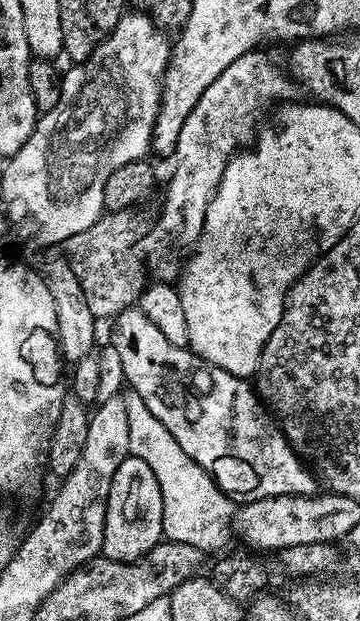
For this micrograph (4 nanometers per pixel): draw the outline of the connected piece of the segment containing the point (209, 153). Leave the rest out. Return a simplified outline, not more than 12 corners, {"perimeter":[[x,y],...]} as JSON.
{"perimeter":[[236,57],[188,113],[157,234],[190,249],[226,162],[295,80]]}

